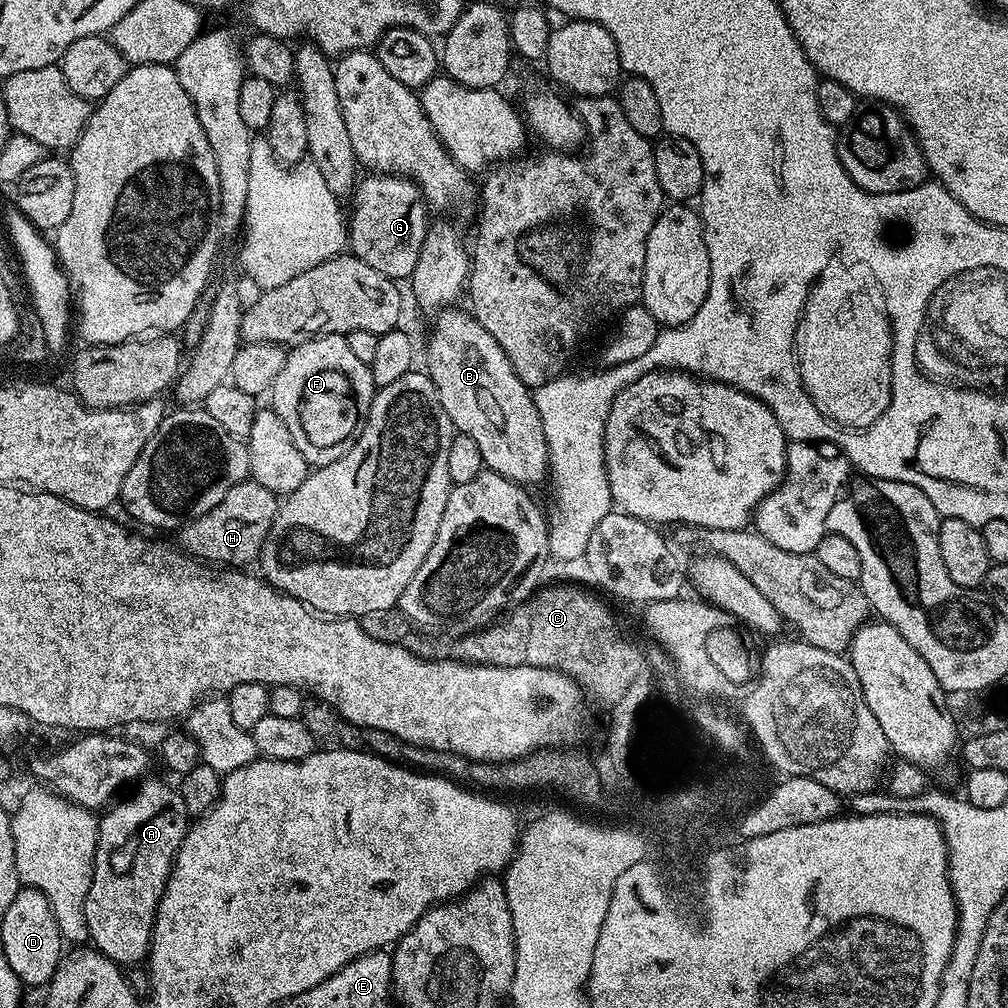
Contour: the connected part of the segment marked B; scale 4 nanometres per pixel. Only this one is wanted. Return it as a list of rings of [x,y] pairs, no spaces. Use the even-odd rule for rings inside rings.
[[[452,306],[441,311],[435,317],[436,325],[428,336],[427,371],[438,390],[438,398],[442,402],[442,410],[450,418],[453,429],[461,436],[474,438],[478,450],[482,450],[485,469],[502,474],[502,478],[510,478],[515,484],[533,486],[549,479],[548,447],[544,423],[538,414],[538,406],[534,406],[532,392],[518,378],[514,366],[510,366],[510,358],[502,354],[502,346],[486,334],[486,330],[477,322],[476,317],[467,311],[459,312],[459,307]]]

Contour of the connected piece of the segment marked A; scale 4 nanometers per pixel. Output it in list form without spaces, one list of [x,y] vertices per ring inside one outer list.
[[[141,779],[131,789],[129,800],[117,799],[105,816],[99,817],[94,870],[84,907],[88,940],[121,966],[139,965],[147,957],[156,911],[190,827],[186,802],[179,791],[164,780],[148,779]]]

